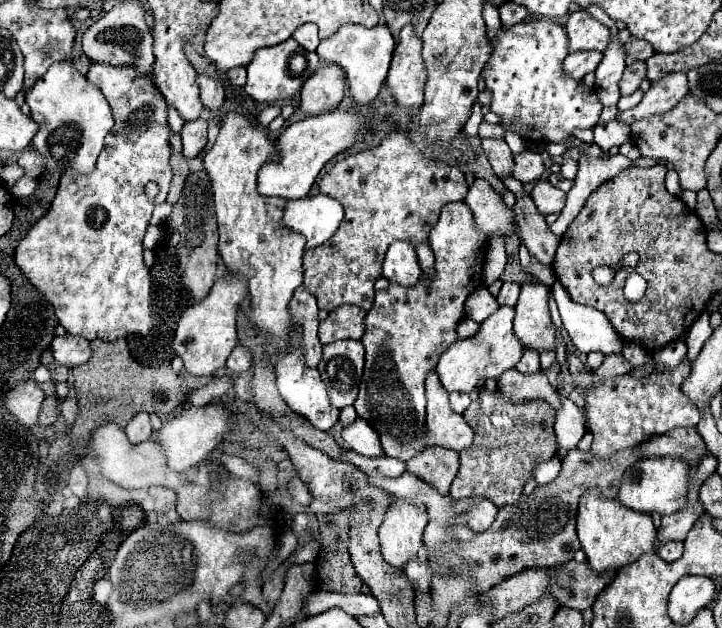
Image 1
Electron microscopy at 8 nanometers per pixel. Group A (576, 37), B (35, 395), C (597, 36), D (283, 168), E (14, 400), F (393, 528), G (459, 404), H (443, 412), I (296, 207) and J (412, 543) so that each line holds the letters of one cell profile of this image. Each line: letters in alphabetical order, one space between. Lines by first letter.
A C
B E
D
F J
G
H
I

